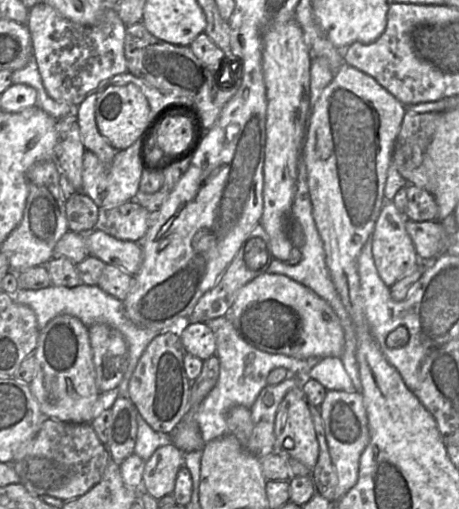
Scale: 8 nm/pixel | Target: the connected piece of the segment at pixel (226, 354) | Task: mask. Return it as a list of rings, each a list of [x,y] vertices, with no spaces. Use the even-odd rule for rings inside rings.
[[[224,316],[207,320],[204,323],[214,333],[216,339],[215,355],[220,361],[218,381],[201,403],[197,413],[197,421],[205,443],[228,433],[226,417],[231,407],[242,405],[250,409],[253,406],[260,392],[267,386],[267,377],[273,369],[284,367],[293,373],[300,373],[300,371],[308,373],[323,359],[320,357],[300,359],[258,350],[240,338],[231,321]]]

